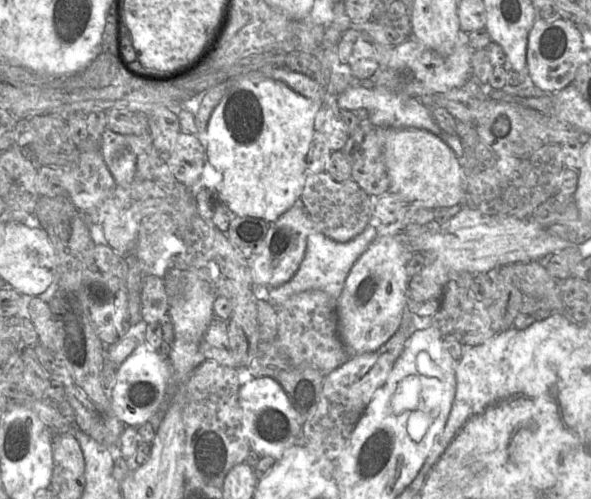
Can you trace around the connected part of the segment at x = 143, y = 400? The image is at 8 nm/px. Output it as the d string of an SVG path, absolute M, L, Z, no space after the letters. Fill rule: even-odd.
M144 340L138 342L133 352L116 368L115 384L110 394L114 413L125 426L137 428L148 422L161 407L169 382L168 359L160 356Z

